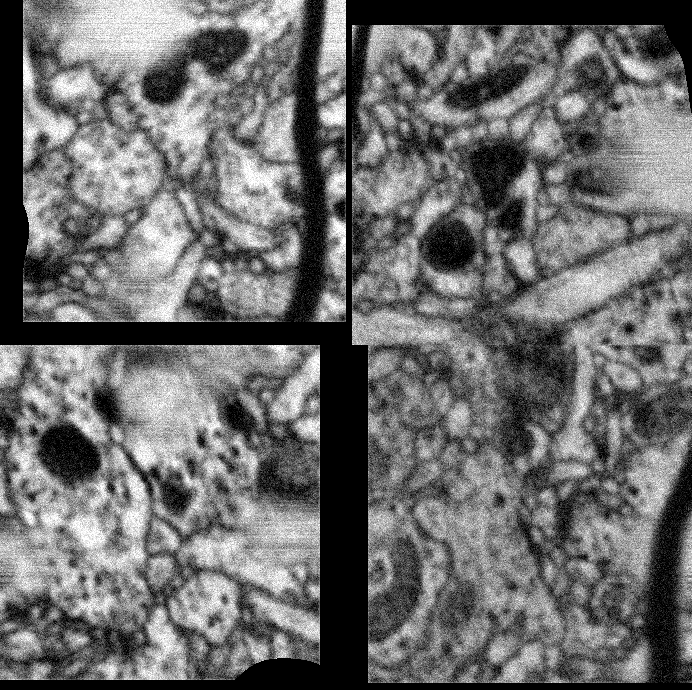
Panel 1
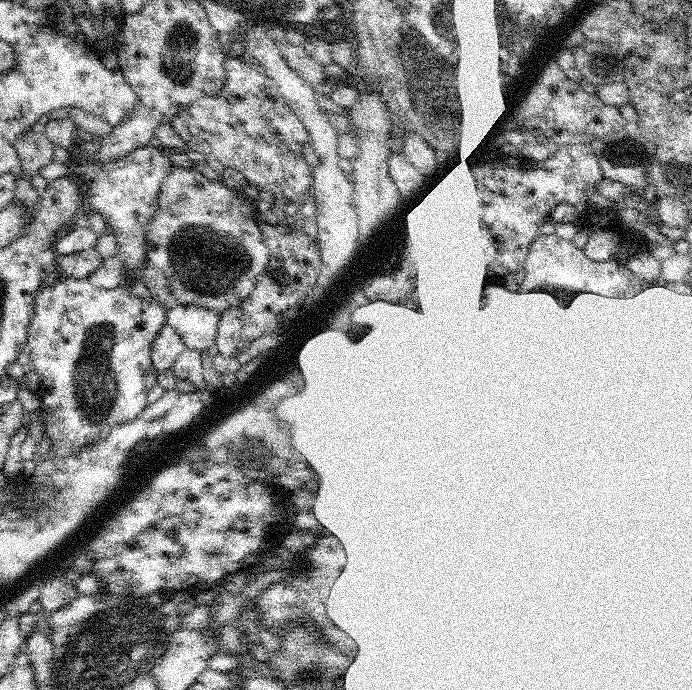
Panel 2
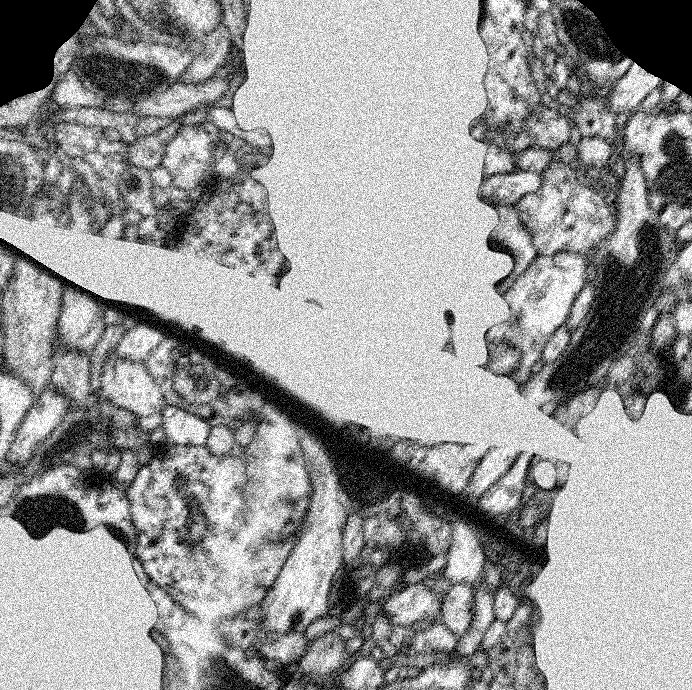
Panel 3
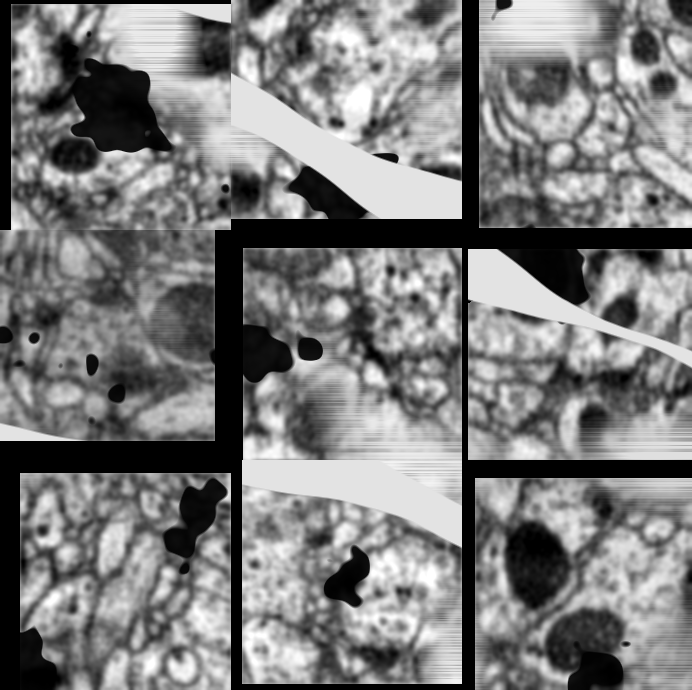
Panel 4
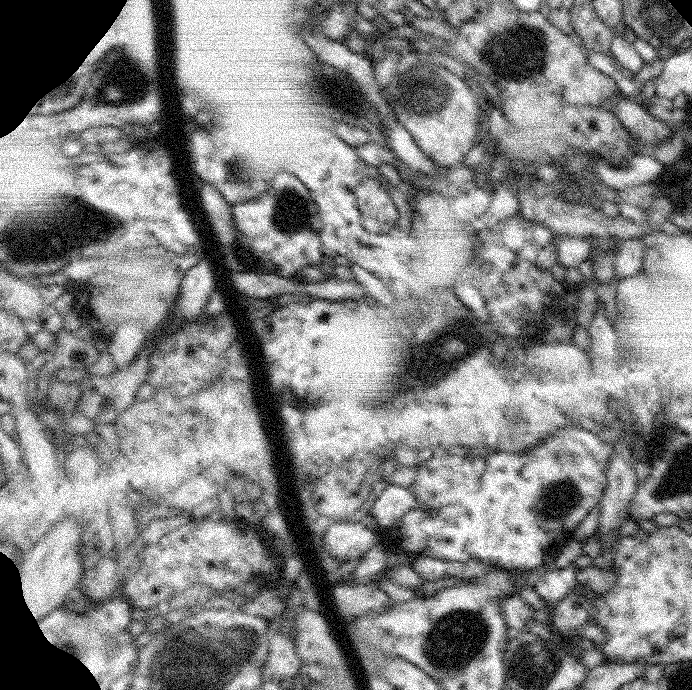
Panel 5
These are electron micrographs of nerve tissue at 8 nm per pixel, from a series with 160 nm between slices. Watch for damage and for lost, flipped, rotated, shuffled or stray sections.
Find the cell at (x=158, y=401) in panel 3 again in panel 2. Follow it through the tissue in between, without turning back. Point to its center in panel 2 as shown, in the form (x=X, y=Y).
(x=197, y=326)

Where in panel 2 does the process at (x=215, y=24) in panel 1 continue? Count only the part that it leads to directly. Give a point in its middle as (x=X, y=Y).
(x=253, y=133)

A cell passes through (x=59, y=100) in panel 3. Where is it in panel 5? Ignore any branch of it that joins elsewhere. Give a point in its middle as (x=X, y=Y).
(x=98, y=582)

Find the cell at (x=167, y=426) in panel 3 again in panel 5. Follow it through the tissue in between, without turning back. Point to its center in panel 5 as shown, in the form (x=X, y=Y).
(x=391, y=503)

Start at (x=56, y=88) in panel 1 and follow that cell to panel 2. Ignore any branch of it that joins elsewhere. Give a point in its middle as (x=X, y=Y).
(x=338, y=229)

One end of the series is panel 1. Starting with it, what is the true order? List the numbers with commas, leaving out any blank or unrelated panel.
1, 2, 4, 5, 3

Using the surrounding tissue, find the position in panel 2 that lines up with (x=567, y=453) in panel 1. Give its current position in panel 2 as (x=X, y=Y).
(x=595, y=201)

